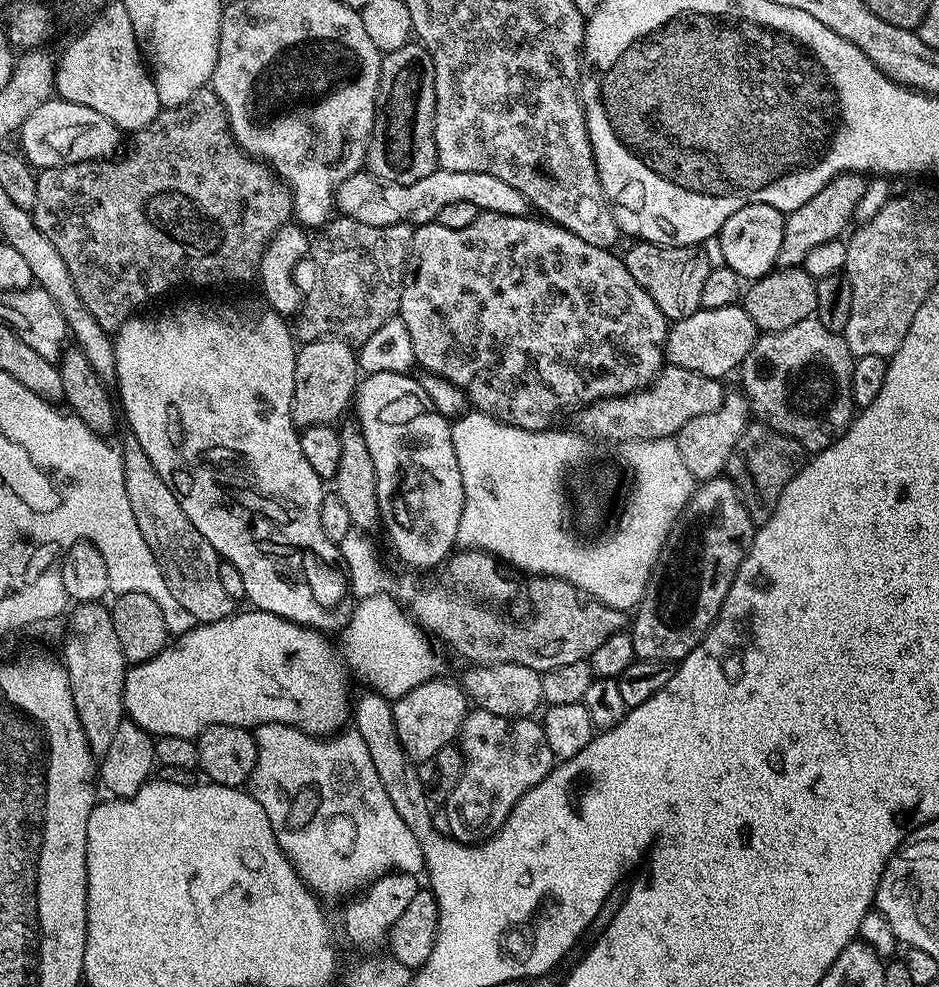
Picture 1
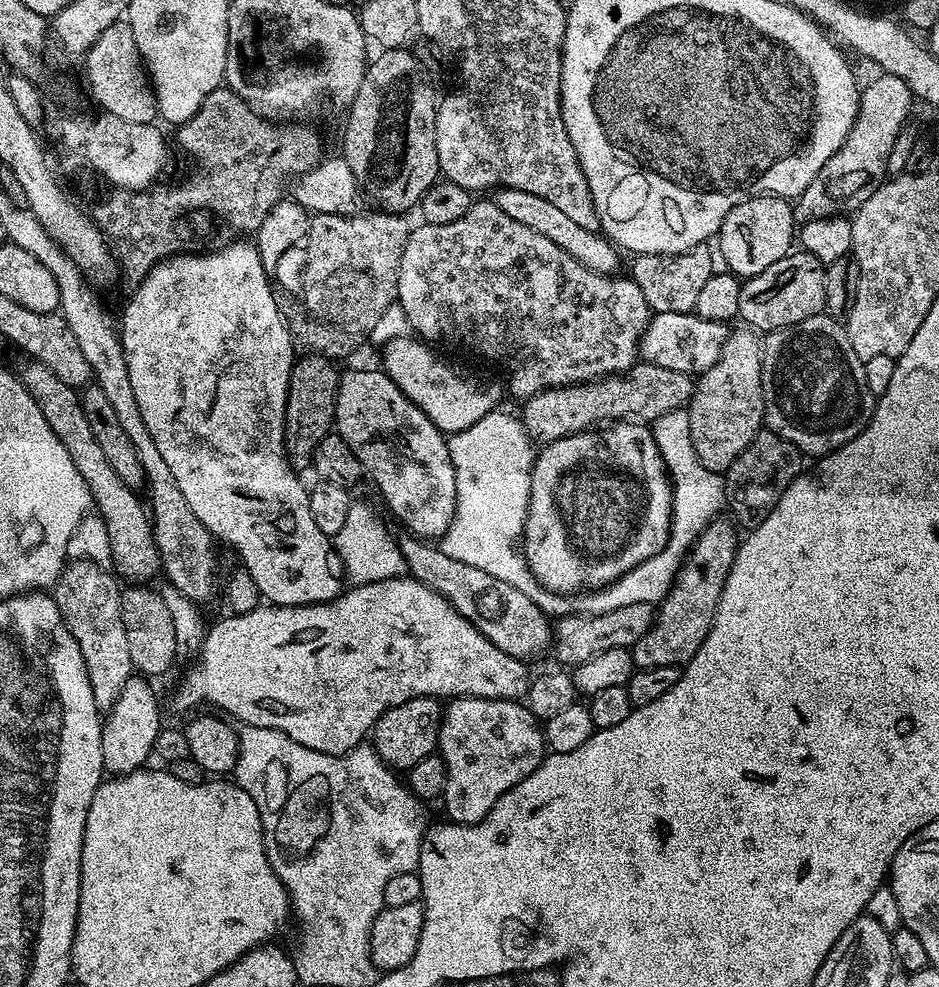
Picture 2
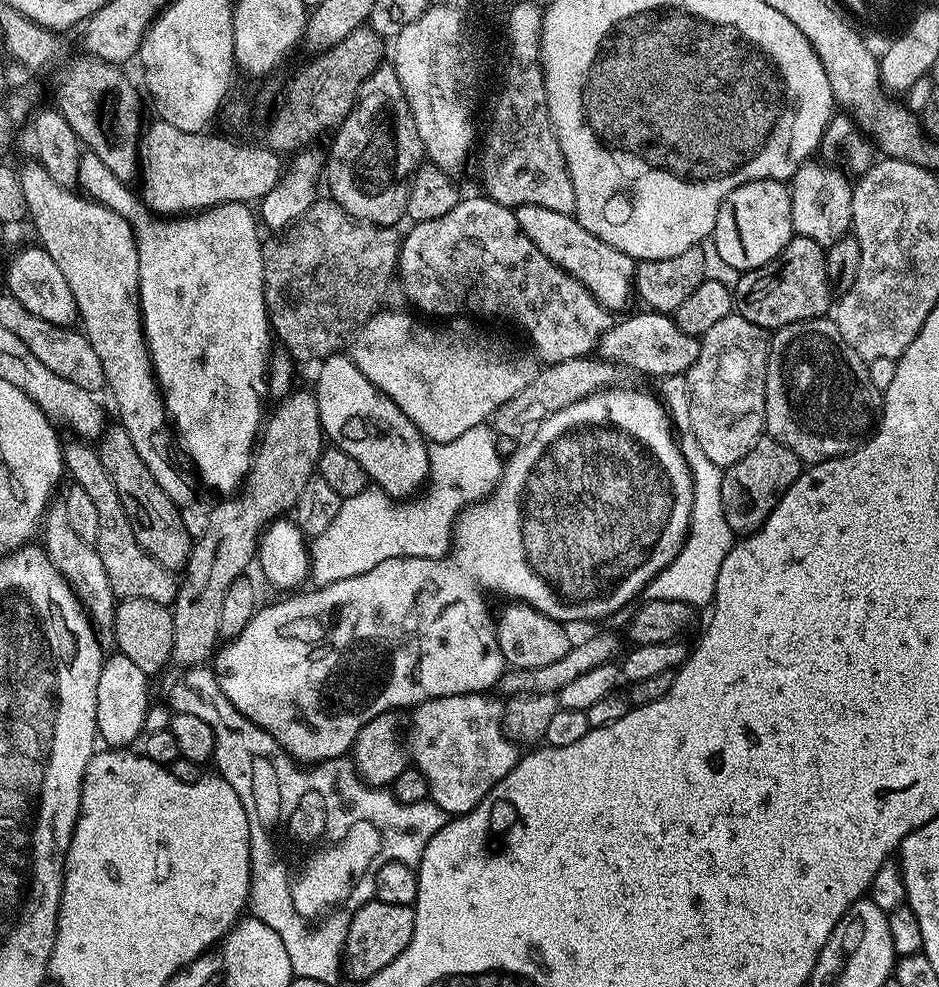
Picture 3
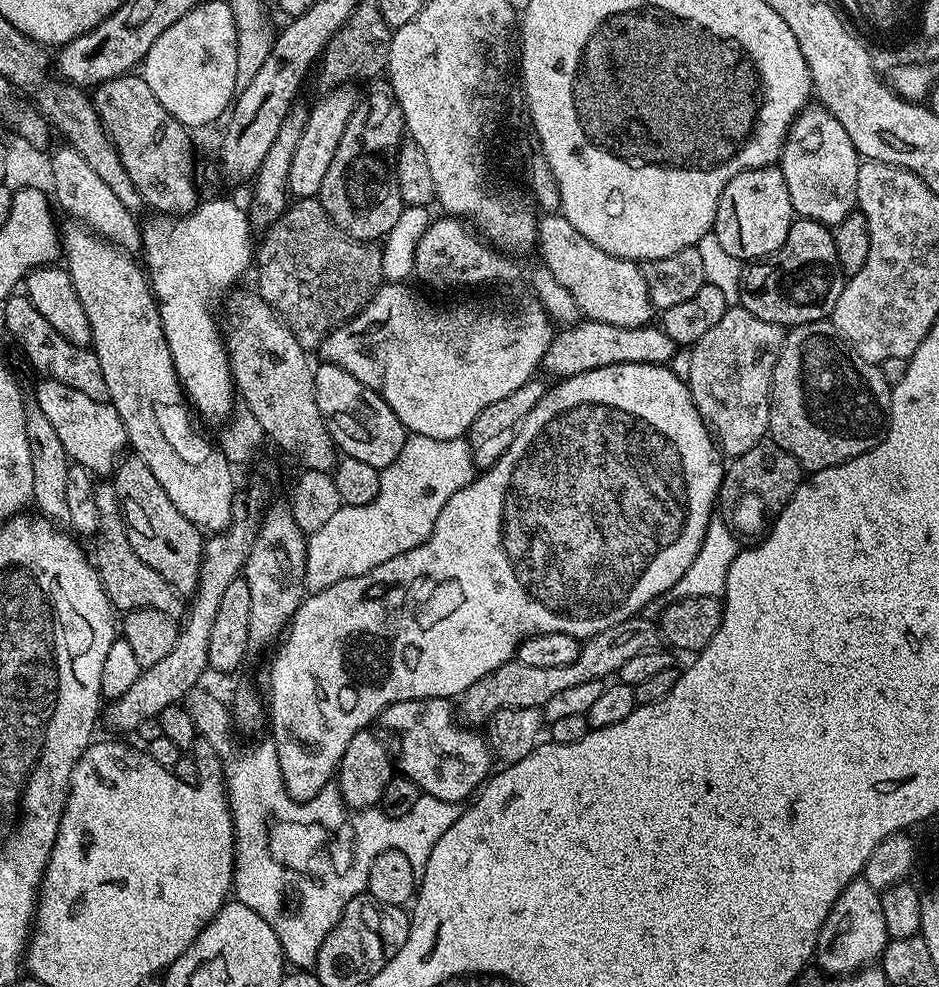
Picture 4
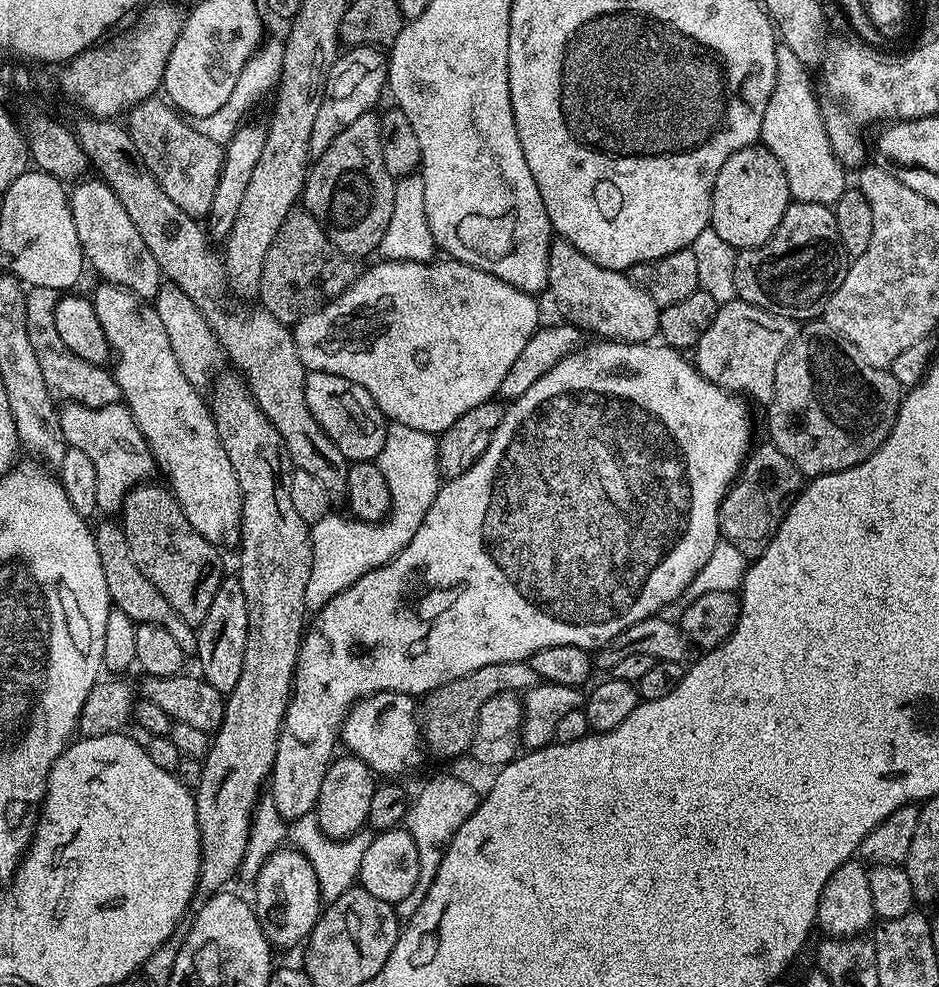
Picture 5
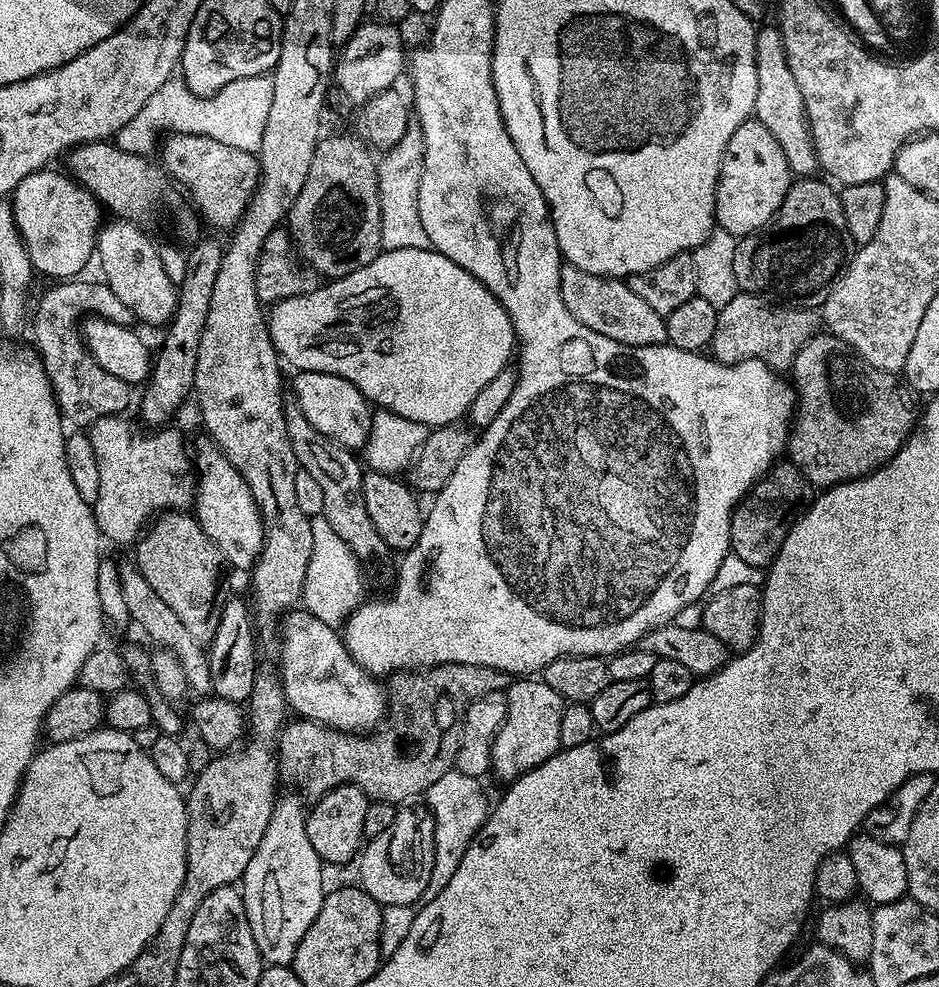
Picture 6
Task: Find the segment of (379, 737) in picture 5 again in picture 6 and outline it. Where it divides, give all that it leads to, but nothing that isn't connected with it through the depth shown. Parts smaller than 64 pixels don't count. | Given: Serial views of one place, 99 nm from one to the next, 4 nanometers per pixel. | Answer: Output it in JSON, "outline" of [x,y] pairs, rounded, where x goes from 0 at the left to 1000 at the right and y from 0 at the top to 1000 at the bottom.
{"outline":[[[311,618],[301,625],[302,637],[298,640],[298,678],[296,678],[296,684],[298,686],[298,694],[302,700],[302,712],[308,718],[311,717],[315,720],[316,726],[326,729],[335,729],[337,733],[345,735],[347,738],[358,738],[361,742],[373,742],[376,744],[392,744],[397,741],[410,728],[411,725],[411,703],[405,696],[403,697],[404,690],[392,684],[382,673],[378,673],[375,669],[375,665],[371,662],[371,657],[367,656],[363,641],[359,637],[347,634],[343,630],[339,630],[339,626],[334,626],[327,620],[327,618]]]}

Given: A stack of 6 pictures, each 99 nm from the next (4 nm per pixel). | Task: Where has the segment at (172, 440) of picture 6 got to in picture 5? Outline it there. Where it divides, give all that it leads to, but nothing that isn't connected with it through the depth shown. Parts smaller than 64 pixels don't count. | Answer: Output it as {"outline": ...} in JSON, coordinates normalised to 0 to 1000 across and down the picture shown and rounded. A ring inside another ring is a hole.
{"outline":[[[129,407],[121,411],[97,413],[86,409],[69,408],[63,414],[63,418],[66,440],[68,446],[72,449],[72,453],[92,456],[96,468],[100,468],[100,476],[104,476],[104,501],[109,505],[114,504],[115,493],[118,490],[128,497],[128,501],[135,499],[142,489],[141,482],[136,479],[136,465],[141,462],[136,453],[140,450],[150,449],[151,446],[147,432],[143,428],[135,409]],[[118,454],[125,454],[124,462],[118,462],[115,459]],[[119,474],[124,474],[124,479],[120,482]]]}

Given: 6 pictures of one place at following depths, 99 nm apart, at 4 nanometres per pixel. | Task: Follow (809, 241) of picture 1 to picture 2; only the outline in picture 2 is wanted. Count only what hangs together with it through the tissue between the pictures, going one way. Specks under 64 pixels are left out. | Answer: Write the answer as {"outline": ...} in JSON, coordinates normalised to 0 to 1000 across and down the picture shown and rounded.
{"outline":[[[945,75],[934,76],[930,85],[919,86],[916,110],[909,128],[897,144],[894,152],[871,172],[867,184],[847,204],[846,218],[849,224],[881,223],[888,219],[909,217],[935,193],[946,178],[948,152],[956,140],[958,131],[968,125],[973,98],[969,87],[961,79]]]}

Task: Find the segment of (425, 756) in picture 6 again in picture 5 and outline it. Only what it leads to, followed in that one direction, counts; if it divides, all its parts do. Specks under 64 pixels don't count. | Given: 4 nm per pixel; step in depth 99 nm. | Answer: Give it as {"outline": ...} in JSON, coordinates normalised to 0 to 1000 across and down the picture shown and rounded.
{"outline":[[[561,669],[526,671],[455,702],[449,709],[449,750],[455,761],[459,765],[461,762],[462,765],[470,766],[473,770],[481,770],[493,762],[495,765],[503,757],[513,715],[518,715],[518,711],[522,711],[526,703],[557,703],[563,697],[570,697],[572,692],[573,687]]]}

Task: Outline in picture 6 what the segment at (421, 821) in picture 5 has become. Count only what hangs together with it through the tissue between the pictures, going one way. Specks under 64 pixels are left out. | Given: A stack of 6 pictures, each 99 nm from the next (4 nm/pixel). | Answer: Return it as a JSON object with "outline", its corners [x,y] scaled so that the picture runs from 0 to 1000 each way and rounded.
{"outline":[[[485,780],[471,784],[462,796],[458,796],[454,803],[455,822],[462,833],[462,877],[458,886],[457,901],[468,902],[483,890],[483,881],[488,881],[488,873],[492,873],[492,865],[496,865],[496,857],[511,843],[511,838],[520,832],[522,811],[515,803],[510,789],[501,784],[492,784]]]}

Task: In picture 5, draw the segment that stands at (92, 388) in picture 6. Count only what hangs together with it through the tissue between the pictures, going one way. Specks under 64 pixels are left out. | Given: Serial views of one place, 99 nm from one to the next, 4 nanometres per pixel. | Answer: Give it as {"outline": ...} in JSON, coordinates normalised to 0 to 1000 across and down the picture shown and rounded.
{"outline":[[[31,291],[28,296],[28,335],[32,342],[33,354],[40,363],[42,374],[45,375],[49,394],[60,407],[86,409],[97,413],[121,411],[129,408],[128,392],[122,380],[114,372],[92,367],[92,363],[83,363],[83,359],[75,359],[70,355],[66,342],[62,342],[62,334],[58,330],[58,314],[62,296],[58,293]]]}

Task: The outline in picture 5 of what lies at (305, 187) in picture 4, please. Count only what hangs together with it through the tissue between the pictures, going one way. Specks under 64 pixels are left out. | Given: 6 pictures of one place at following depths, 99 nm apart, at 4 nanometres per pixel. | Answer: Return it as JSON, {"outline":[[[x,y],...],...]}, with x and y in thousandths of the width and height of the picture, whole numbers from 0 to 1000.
{"outline":[[[375,47],[363,52],[349,70],[343,107],[334,120],[334,132],[330,136],[329,155],[333,159],[342,158],[347,148],[351,148],[351,144],[356,144],[356,140],[360,140],[360,136],[364,136],[364,132],[373,128],[373,124],[378,124],[380,120],[386,120],[386,116],[397,112],[405,96],[410,96],[412,84],[413,58],[404,48]]]}

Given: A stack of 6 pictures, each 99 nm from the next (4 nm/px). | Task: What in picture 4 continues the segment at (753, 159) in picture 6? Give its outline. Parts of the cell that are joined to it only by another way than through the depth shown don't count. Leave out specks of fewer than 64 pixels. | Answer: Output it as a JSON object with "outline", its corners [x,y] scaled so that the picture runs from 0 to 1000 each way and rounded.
{"outline":[[[830,168],[816,170],[796,170],[790,176],[782,176],[777,184],[769,193],[763,210],[763,226],[760,234],[770,252],[789,265],[804,265],[812,259],[819,259],[833,245],[837,245],[837,237],[846,222],[841,193],[837,193],[837,180],[833,180]]]}

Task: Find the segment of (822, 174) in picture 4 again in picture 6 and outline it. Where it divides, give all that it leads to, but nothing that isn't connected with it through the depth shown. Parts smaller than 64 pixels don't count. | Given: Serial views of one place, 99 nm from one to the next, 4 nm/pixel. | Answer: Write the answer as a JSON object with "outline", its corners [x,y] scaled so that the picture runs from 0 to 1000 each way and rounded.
{"outline":[[[810,27],[805,33],[805,70],[807,71],[807,97],[803,99],[803,118],[824,136],[824,144],[833,148],[833,156],[837,156],[837,164],[841,168],[845,179],[865,180],[870,177],[873,165],[865,147],[865,137],[860,131],[860,121],[856,114],[854,95],[850,92],[850,83],[846,83],[846,75],[841,75],[841,67],[837,63],[837,51],[831,37],[830,27]]]}

